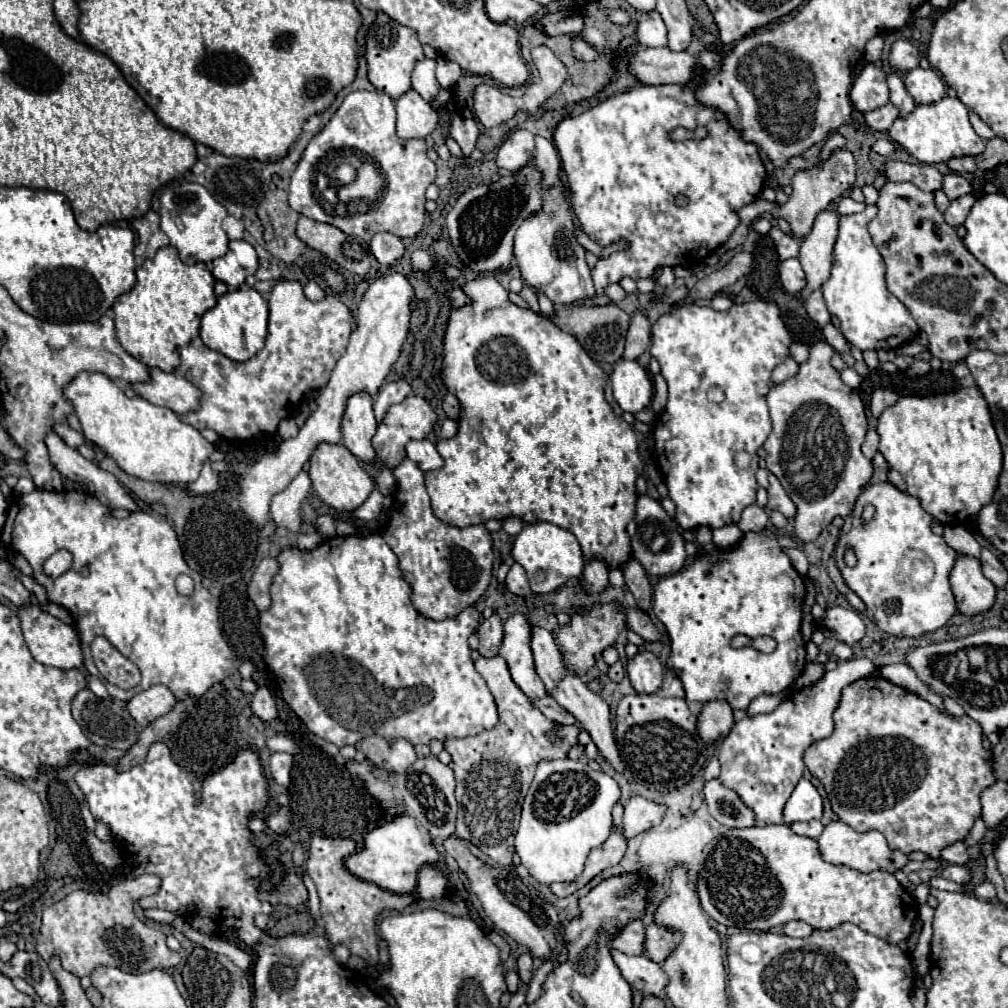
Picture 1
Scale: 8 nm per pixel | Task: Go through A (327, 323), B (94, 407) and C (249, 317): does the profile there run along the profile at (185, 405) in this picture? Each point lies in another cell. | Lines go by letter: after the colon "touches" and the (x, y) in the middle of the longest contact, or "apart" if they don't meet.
A: touches (197, 388)
B: touches (158, 404)
C: apart

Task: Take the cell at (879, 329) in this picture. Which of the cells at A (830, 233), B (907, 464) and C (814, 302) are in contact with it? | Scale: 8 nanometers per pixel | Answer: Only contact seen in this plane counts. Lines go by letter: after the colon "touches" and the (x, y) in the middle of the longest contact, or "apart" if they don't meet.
A: touches (832, 251)
B: apart
C: touches (825, 303)

